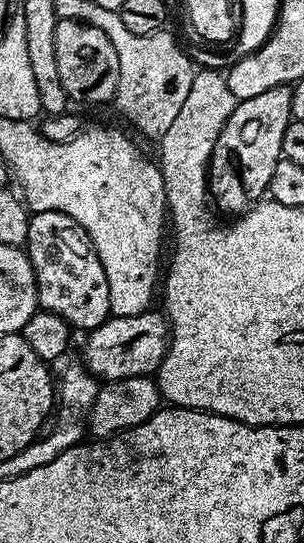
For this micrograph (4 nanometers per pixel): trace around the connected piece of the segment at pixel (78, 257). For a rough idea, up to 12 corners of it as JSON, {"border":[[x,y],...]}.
{"border":[[31,213],[24,249],[41,309],[75,331],[111,317],[88,232]]}

